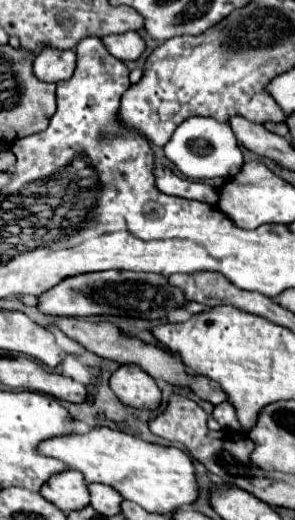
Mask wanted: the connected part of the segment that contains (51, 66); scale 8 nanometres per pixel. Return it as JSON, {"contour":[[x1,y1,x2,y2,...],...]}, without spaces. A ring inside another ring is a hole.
{"contour":[[45,47,35,57,33,69,41,81,57,83,69,79,75,71,75,51,59,51,59,49]]}

